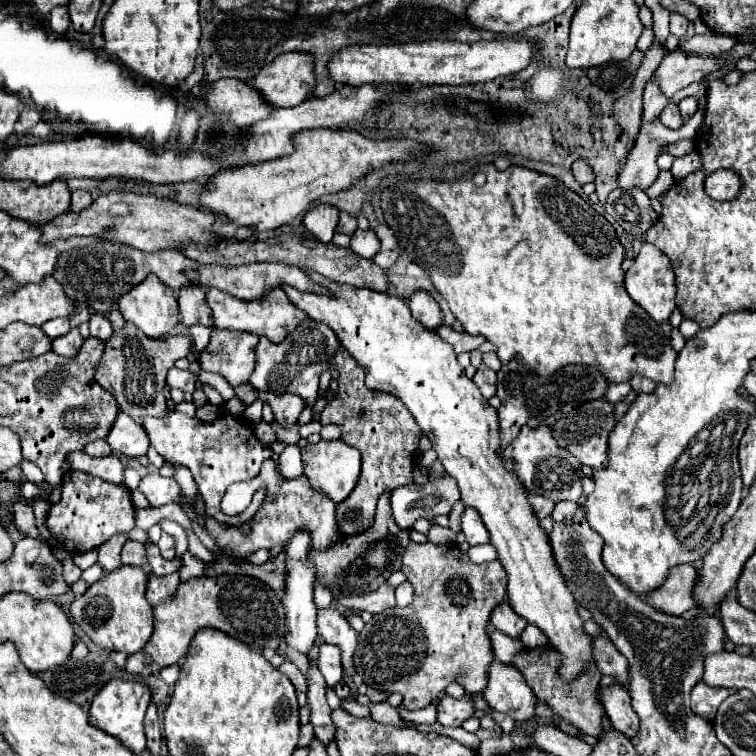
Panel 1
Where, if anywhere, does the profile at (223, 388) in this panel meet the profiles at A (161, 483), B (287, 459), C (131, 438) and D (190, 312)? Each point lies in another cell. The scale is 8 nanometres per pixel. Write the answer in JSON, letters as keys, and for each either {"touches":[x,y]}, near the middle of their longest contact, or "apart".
{"A":"apart","B":"apart","C":"apart","D":"apart"}

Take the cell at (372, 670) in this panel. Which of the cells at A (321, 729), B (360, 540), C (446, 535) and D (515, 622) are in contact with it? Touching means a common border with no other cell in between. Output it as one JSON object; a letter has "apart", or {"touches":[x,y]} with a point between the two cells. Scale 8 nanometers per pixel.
{"A":"apart","B":{"touches":[402,555]},"C":{"touches":[440,543]},"D":{"touches":[492,612]}}

